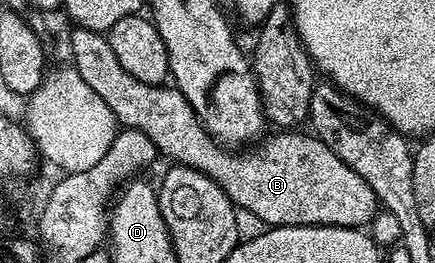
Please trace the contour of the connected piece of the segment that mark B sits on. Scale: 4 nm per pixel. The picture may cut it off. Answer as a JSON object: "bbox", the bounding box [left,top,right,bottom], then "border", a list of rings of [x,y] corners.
{"bbox":[71,27,378,229],"border":[[[76,27],[73,32],[71,64],[86,81],[86,85],[90,85],[90,89],[94,89],[94,93],[98,93],[98,97],[102,97],[106,105],[110,105],[110,113],[114,113],[117,124],[146,133],[155,144],[157,152],[161,156],[169,155],[173,164],[206,173],[206,177],[215,181],[237,208],[245,207],[250,214],[257,215],[268,227],[315,225],[360,229],[371,224],[378,210],[378,200],[374,189],[361,175],[354,173],[354,169],[350,169],[346,161],[339,159],[330,147],[317,139],[315,134],[299,135],[301,133],[299,130],[284,129],[276,133],[280,135],[272,135],[268,140],[265,138],[248,149],[253,149],[253,151],[239,155],[236,152],[239,150],[229,149],[212,138],[212,134],[200,124],[200,118],[194,113],[190,101],[186,101],[184,94],[174,85],[153,85],[146,81],[138,81],[138,77],[130,77],[130,73],[126,73],[126,69],[122,69],[122,65],[118,62],[118,56],[108,43],[107,34],[92,31],[88,27]]]}

